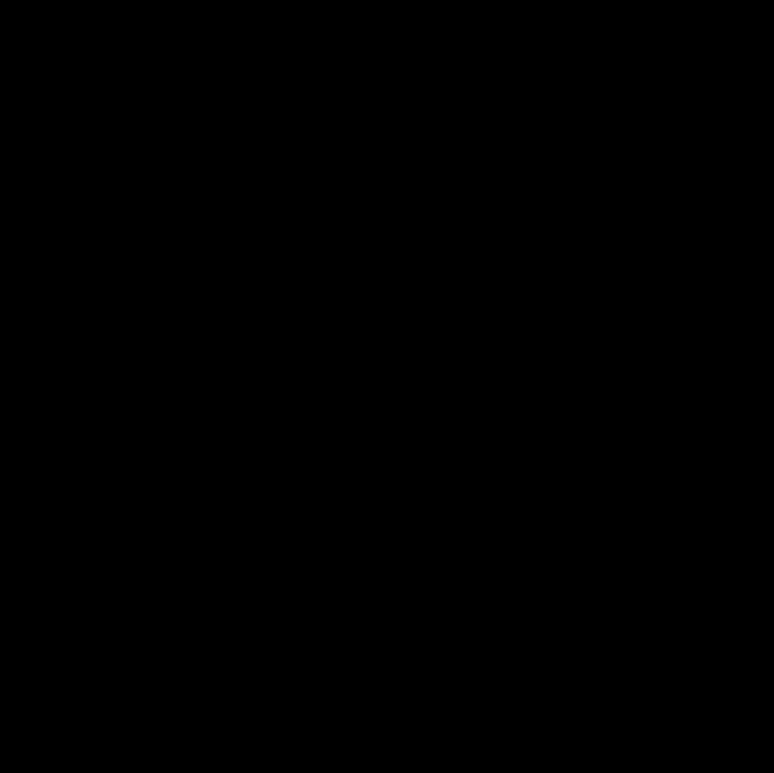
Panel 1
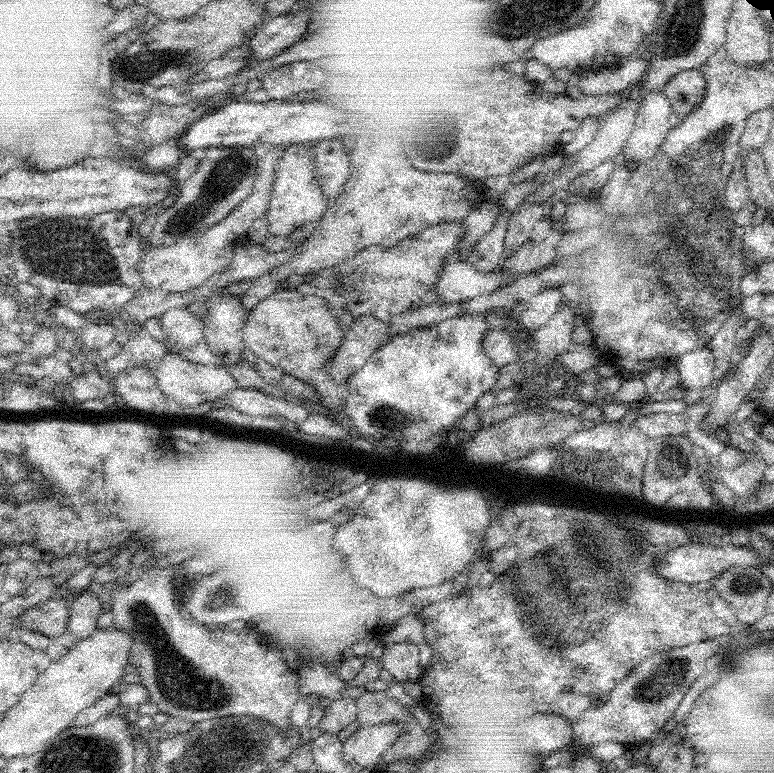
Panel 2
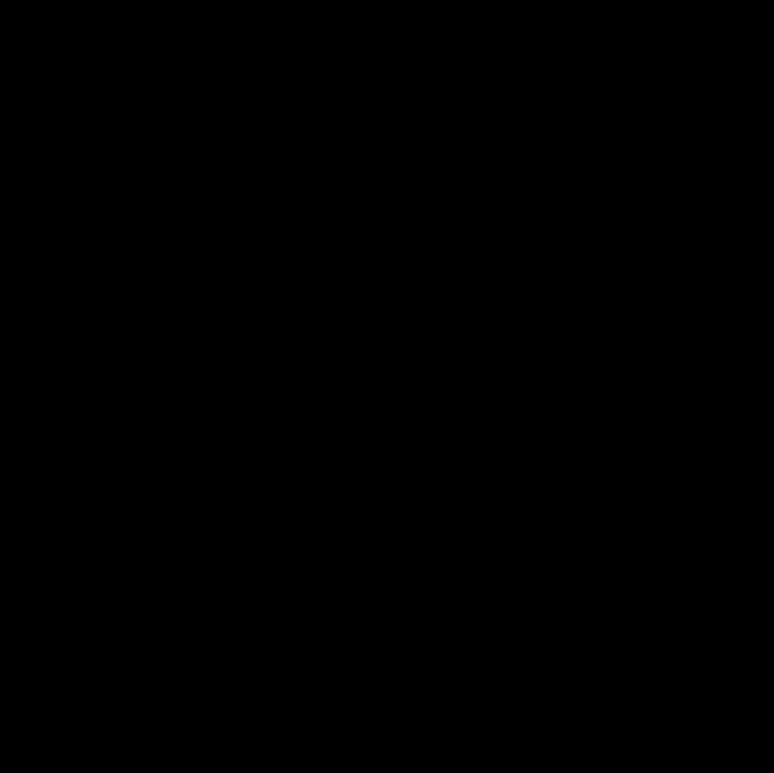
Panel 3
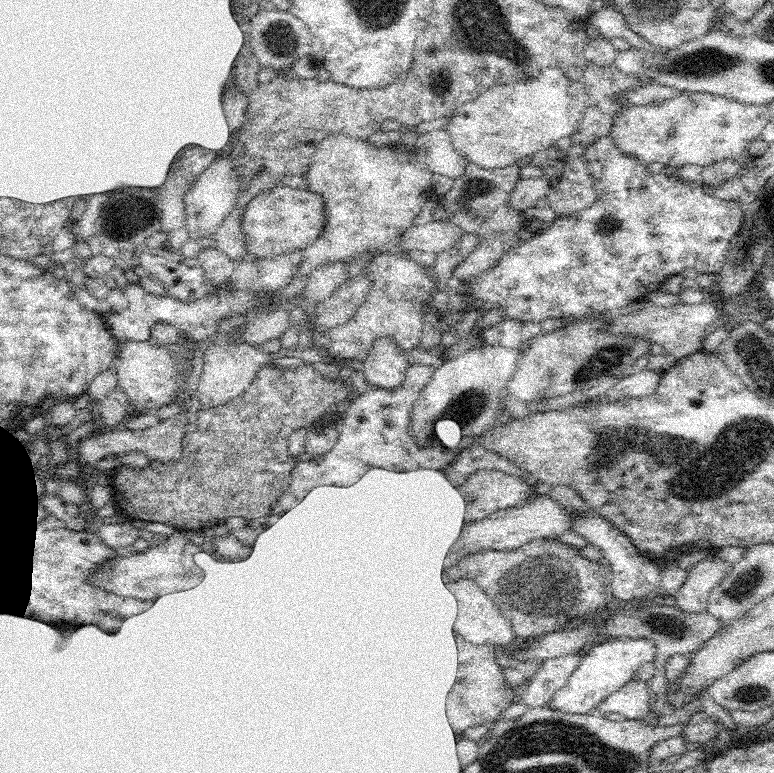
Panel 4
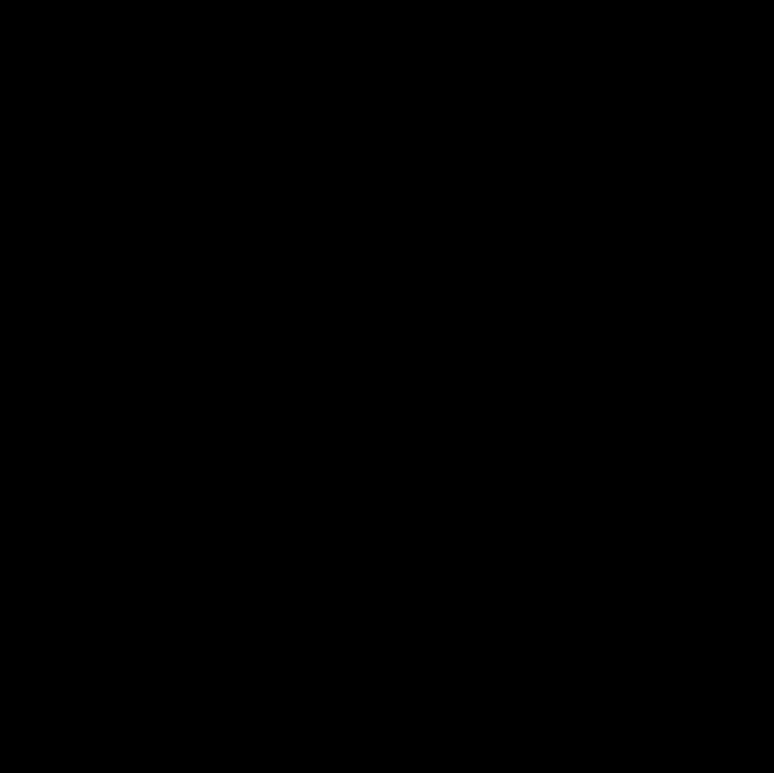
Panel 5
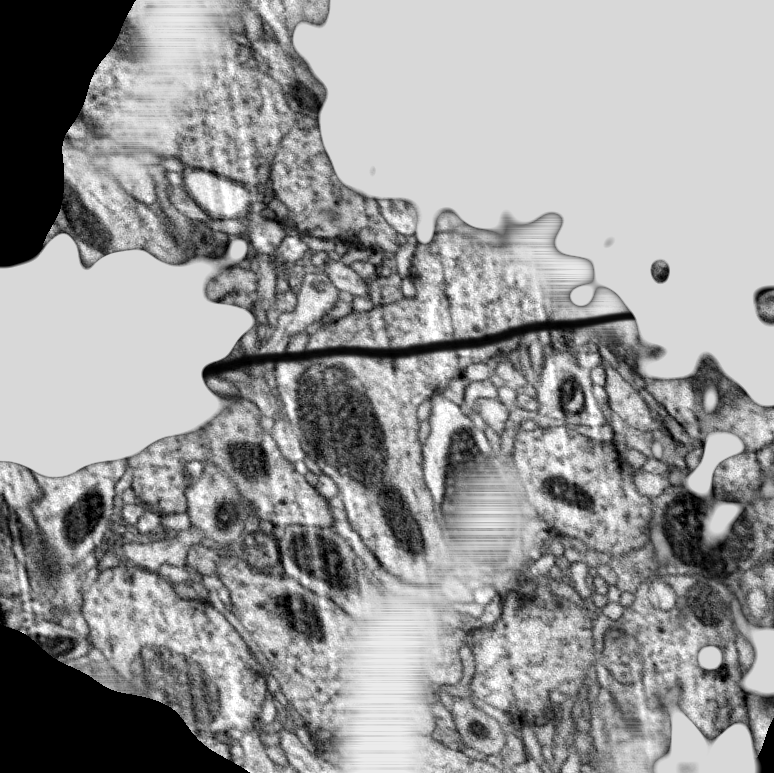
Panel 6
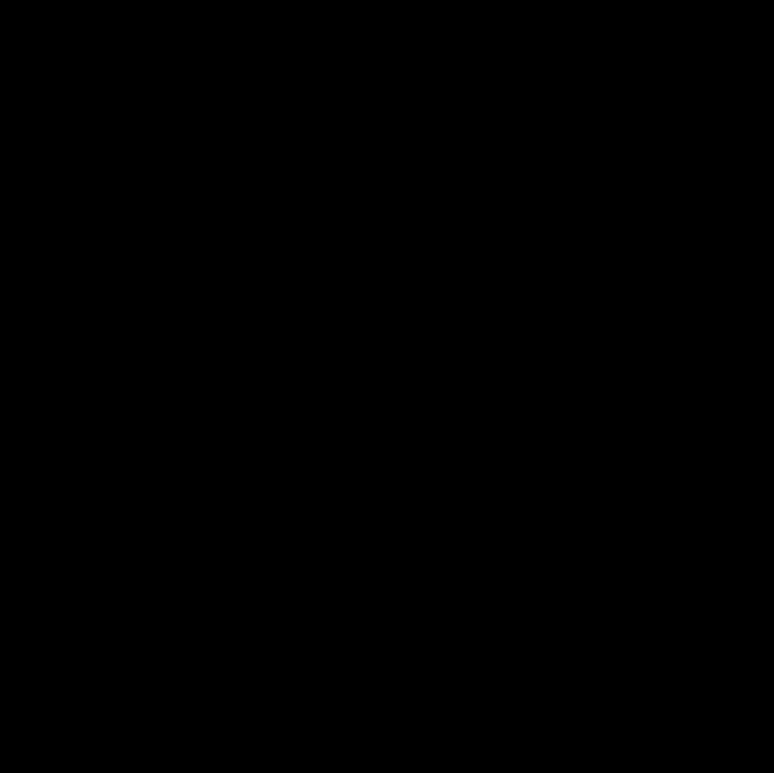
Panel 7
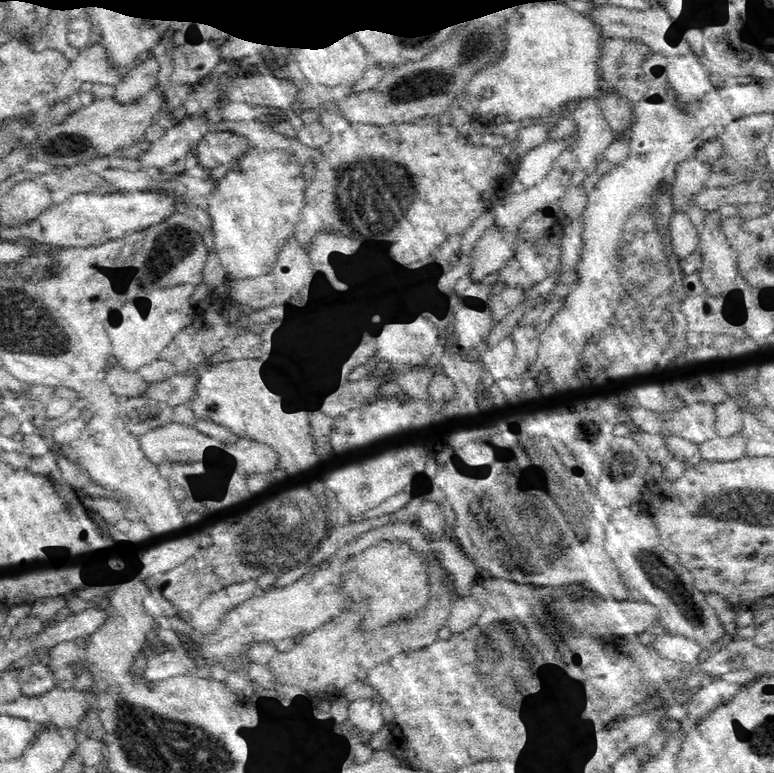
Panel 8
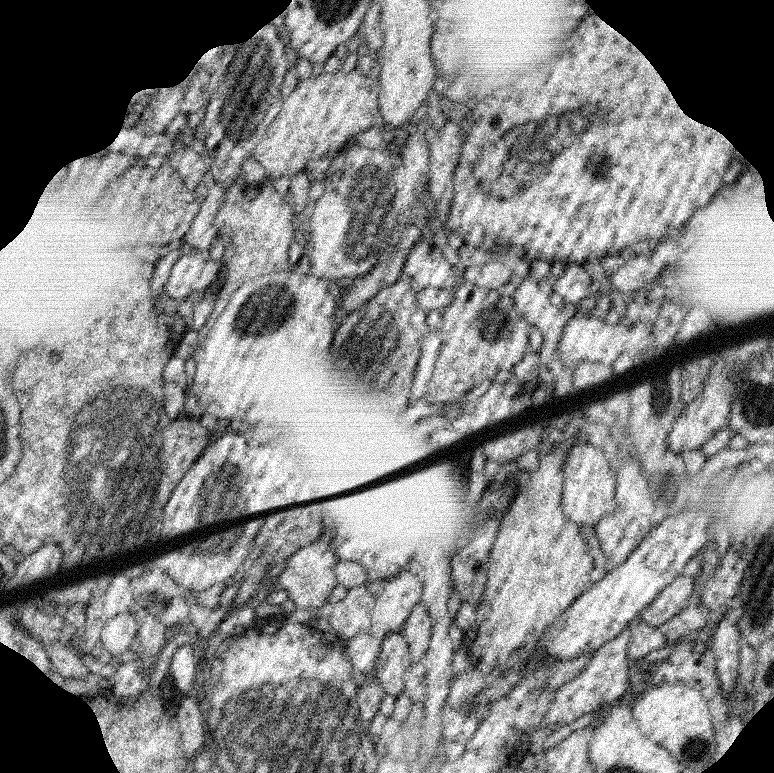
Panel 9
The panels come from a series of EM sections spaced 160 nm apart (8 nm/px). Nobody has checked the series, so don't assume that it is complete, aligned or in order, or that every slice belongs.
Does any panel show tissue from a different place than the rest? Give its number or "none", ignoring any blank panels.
6

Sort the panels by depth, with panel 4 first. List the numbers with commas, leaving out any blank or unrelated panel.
4, 8, 2, 9

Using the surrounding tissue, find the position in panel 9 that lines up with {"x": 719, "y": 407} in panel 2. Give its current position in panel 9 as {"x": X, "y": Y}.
{"x": 164, "y": 673}

